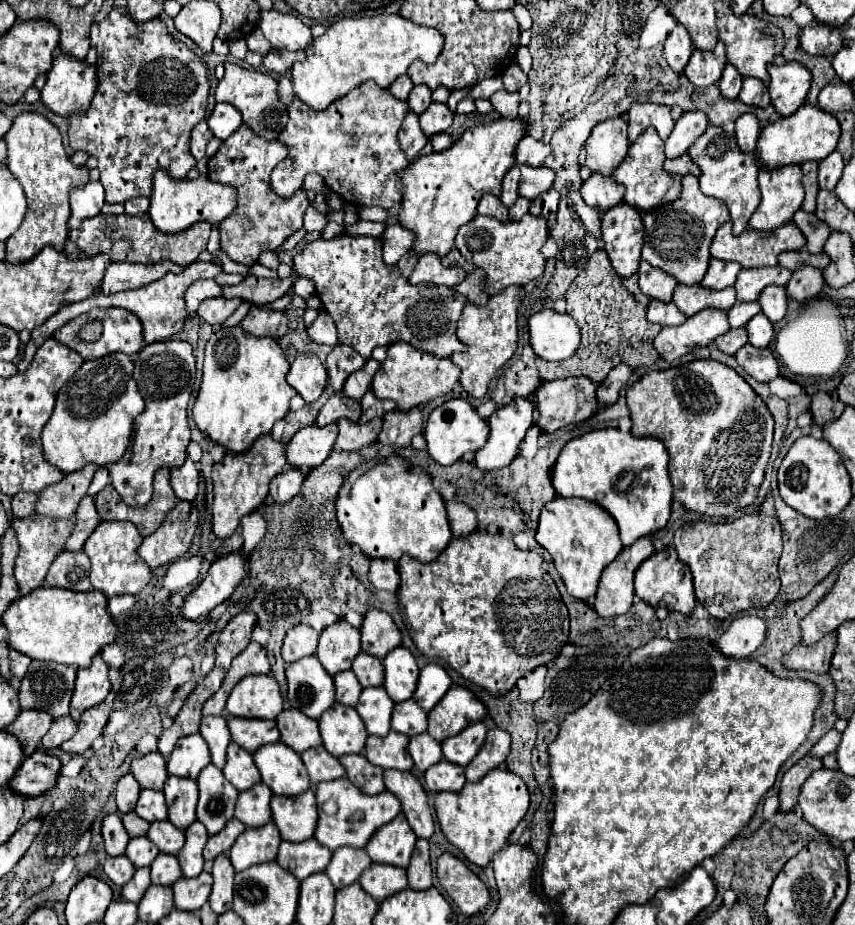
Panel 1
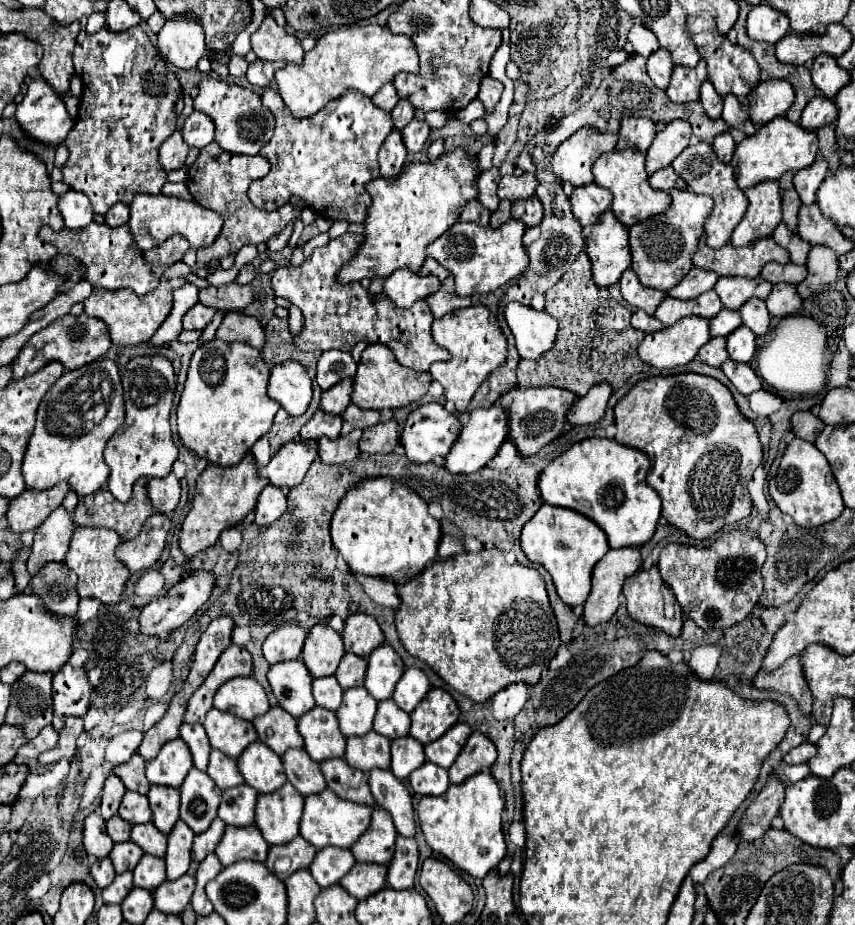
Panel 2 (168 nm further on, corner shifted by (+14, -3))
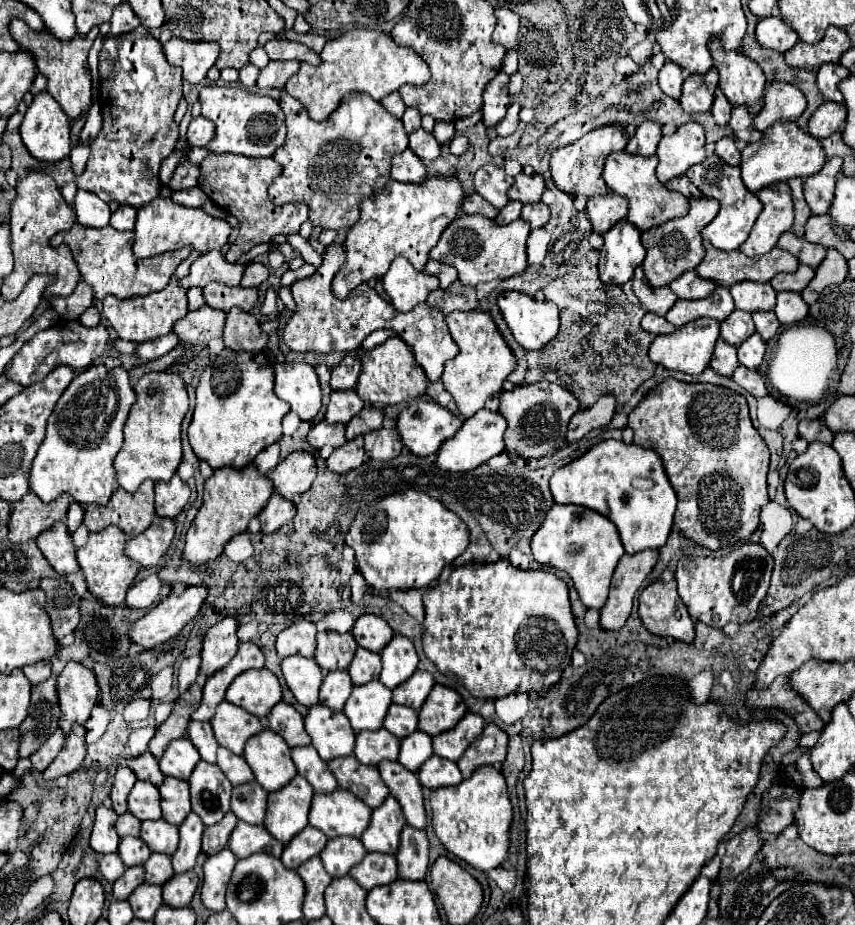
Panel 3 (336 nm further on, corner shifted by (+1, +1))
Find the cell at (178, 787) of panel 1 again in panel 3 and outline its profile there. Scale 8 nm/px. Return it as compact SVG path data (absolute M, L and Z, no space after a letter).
M164 778L160 786L162 796L162 818L174 826L190 814L190 788L188 782L178 778Z

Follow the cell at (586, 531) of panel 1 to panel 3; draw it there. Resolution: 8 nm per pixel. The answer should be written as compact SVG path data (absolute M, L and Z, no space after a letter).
M554 504L542 526L532 536L532 554L536 562L568 572L582 604L586 608L600 610L608 598L610 580L624 548L618 530L610 524L610 520L606 520L606 516L590 512L590 508Z

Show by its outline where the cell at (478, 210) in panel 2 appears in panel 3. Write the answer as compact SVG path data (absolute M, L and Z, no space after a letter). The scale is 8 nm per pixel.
M472 192L470 196L466 196L462 210L464 210L464 214L482 214L490 220L494 220L498 216L498 210L490 202L486 202L482 196L478 196L478 192Z

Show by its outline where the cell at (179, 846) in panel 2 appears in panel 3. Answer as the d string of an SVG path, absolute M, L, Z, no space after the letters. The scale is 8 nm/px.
M190 812L188 818L180 824L180 844L172 856L176 874L182 874L194 868L196 858L200 854L200 846L202 846L202 832L204 832L204 824L200 816Z

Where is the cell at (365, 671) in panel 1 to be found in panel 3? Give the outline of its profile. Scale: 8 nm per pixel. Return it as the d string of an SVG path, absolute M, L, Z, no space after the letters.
M358 648L348 672L350 672L354 684L366 684L366 682L378 680L378 676L380 676L380 654Z

